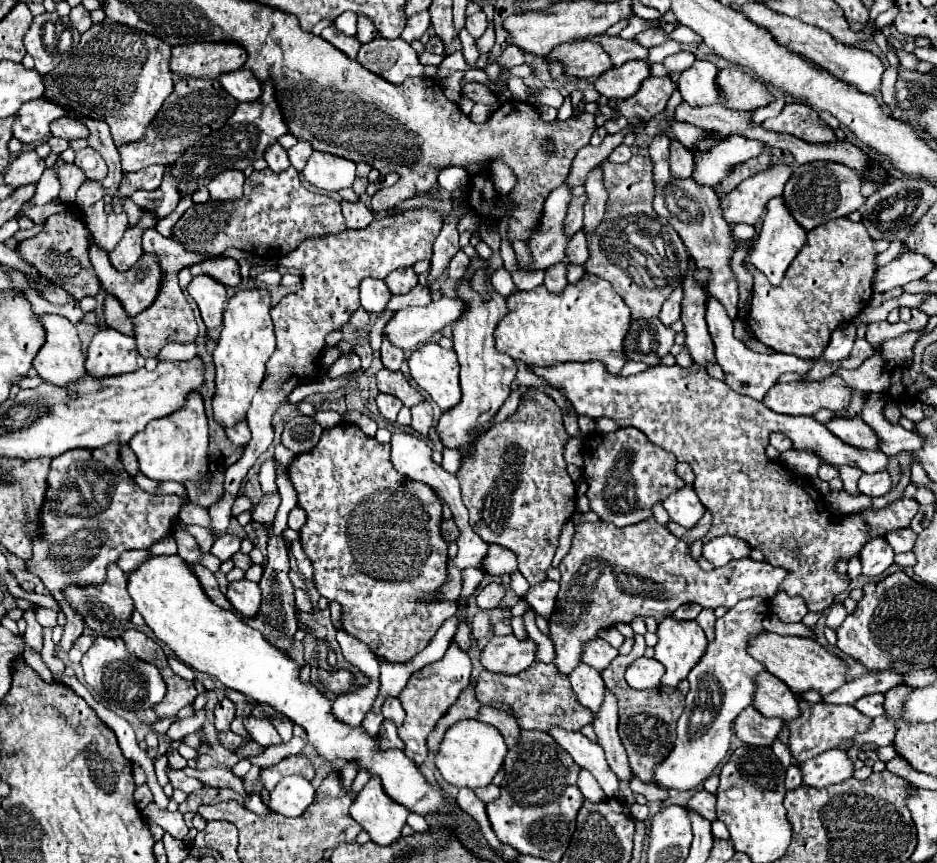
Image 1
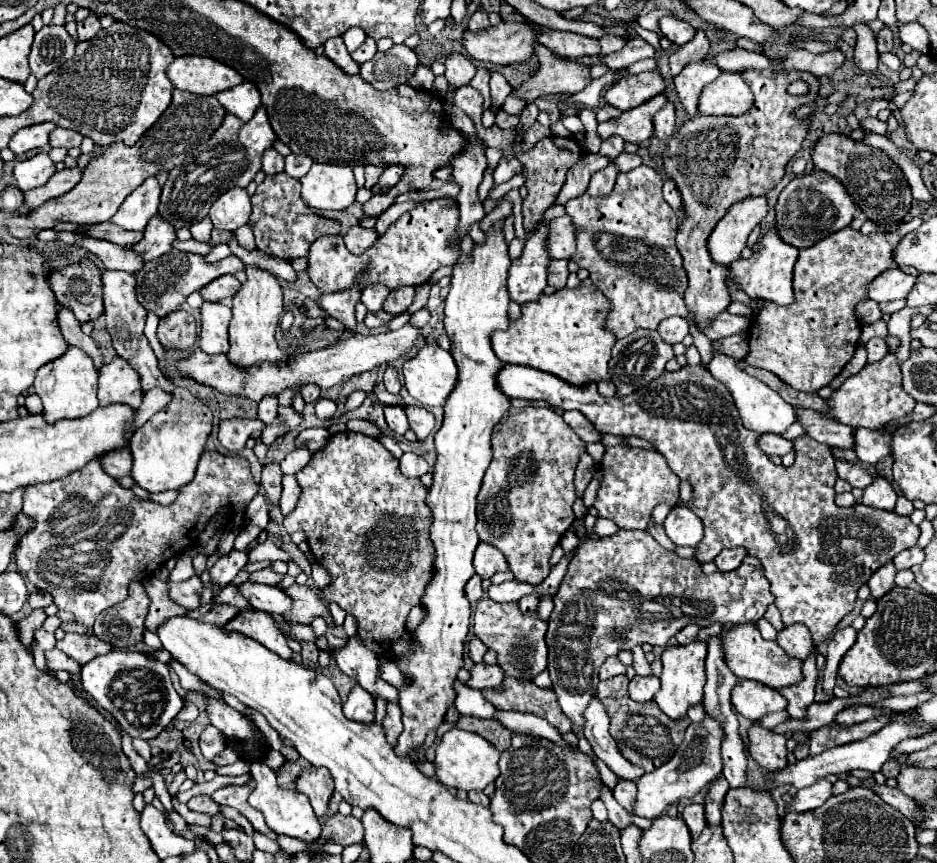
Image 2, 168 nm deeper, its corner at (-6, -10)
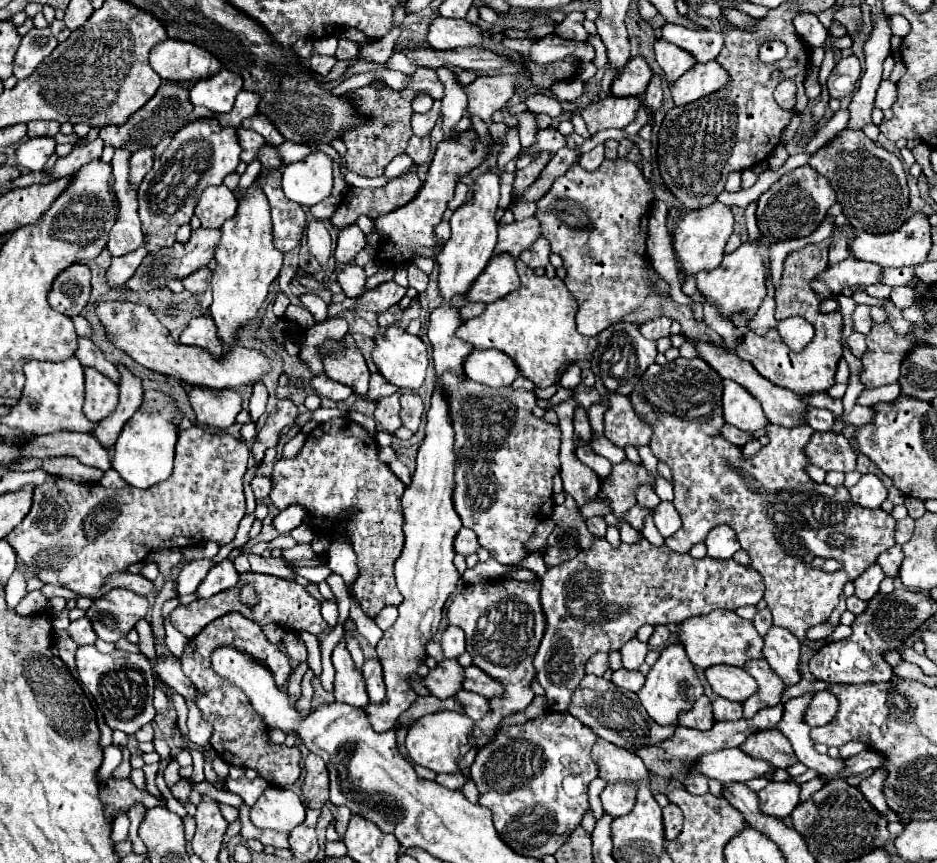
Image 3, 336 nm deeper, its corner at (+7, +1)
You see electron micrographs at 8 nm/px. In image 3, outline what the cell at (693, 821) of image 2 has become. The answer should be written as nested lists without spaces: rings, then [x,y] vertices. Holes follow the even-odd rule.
[[[669,803],[667,807],[663,807],[663,821],[665,821],[665,837],[667,841],[671,841],[683,829],[683,811],[675,803]]]

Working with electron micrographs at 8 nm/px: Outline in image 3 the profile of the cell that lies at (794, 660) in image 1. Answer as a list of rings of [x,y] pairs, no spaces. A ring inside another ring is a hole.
[[[713,611],[711,615],[699,615],[687,619],[683,625],[679,625],[679,641],[685,645],[685,651],[695,667],[707,669],[713,665],[733,665],[733,667],[745,667],[751,659],[763,659],[763,637],[755,631],[753,623],[747,619],[741,619],[735,611]]]

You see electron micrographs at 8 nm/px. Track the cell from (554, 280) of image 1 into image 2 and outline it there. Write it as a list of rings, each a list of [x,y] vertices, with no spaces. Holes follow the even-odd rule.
[[[552,260],[548,264],[548,284],[554,288],[564,288],[568,278],[568,260]]]

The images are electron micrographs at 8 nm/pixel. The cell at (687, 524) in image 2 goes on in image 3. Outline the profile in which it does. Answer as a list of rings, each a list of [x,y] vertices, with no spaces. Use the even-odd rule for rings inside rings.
[[[661,501],[653,509],[653,521],[663,537],[671,537],[681,527],[681,515],[671,501]]]

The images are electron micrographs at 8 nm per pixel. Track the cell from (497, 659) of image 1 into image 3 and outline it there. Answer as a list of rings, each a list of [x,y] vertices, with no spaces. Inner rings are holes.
[[[443,659],[425,677],[425,685],[437,699],[447,699],[463,689],[463,679],[465,679],[465,667],[461,667],[457,659]]]

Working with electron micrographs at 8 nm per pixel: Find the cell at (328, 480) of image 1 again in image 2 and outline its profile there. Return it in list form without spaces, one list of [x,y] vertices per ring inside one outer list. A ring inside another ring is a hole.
[[[348,430],[334,434],[328,444],[314,454],[312,462],[296,474],[296,480],[302,494],[296,508],[284,516],[284,528],[286,532],[306,532],[316,562],[332,576],[332,584],[322,590],[322,598],[336,602],[356,618],[358,636],[370,650],[380,658],[396,660],[408,652],[410,646],[410,632],[404,630],[404,620],[432,578],[434,546],[428,538],[432,514],[424,502],[428,488],[420,480],[404,476],[398,468],[398,460],[376,438]]]

